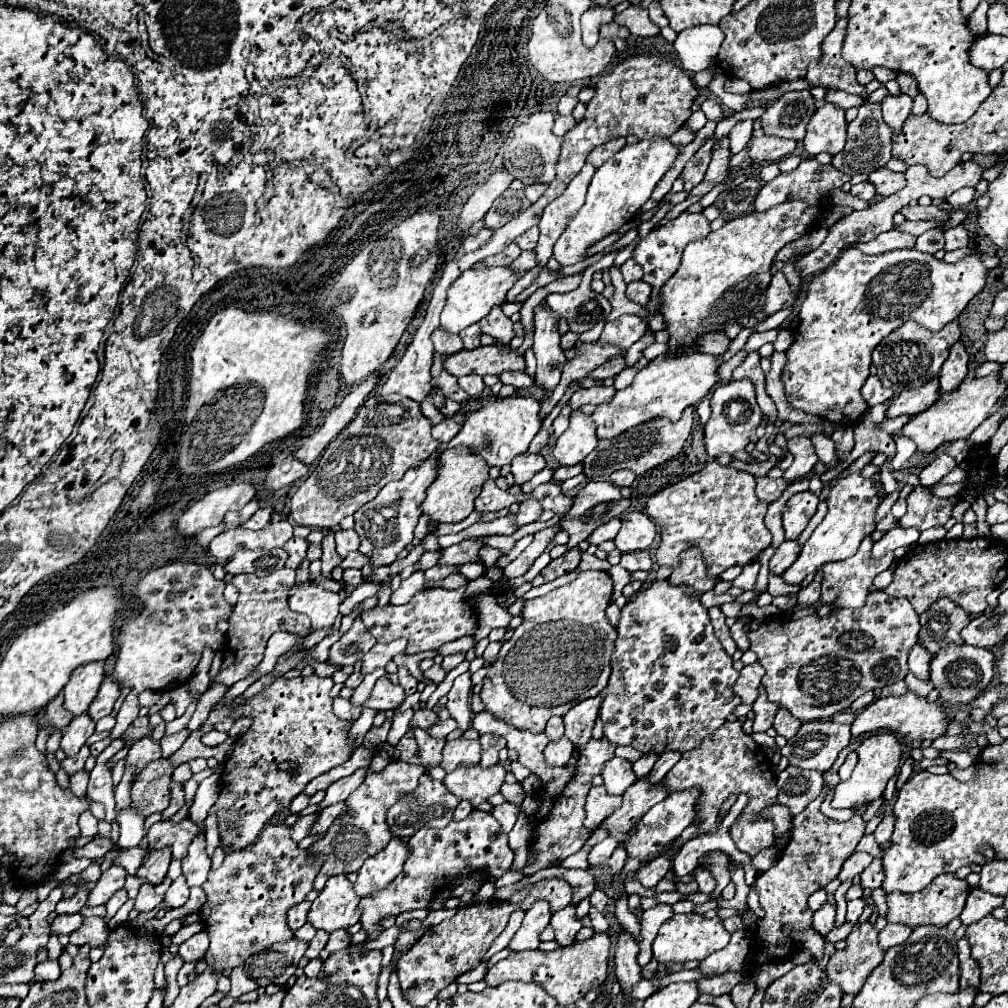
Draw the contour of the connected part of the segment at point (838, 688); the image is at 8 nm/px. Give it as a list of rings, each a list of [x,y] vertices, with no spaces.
[[[873,590],[867,596],[863,608],[839,610],[825,618],[819,618],[817,614],[801,620],[769,618],[761,624],[759,630],[749,632],[749,640],[751,650],[759,656],[759,662],[765,668],[763,686],[767,688],[769,700],[779,702],[801,722],[809,722],[829,720],[833,714],[849,708],[851,702],[861,694],[889,686],[897,680],[905,680],[909,672],[907,656],[911,648],[917,644],[919,628],[919,616],[907,598],[895,598],[887,596],[881,590]]]

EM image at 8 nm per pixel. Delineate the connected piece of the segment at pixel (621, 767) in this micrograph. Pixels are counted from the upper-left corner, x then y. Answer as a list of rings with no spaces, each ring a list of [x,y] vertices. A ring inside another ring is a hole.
[[[615,756],[605,764],[603,780],[605,780],[605,788],[609,794],[623,794],[623,790],[627,790],[637,780],[637,776],[629,760]]]

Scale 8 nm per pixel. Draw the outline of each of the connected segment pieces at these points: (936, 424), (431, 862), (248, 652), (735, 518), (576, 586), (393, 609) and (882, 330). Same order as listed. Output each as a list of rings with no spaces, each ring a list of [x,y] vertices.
[[[991,374],[991,376],[975,378],[975,380],[963,380],[957,390],[939,394],[939,398],[931,404],[929,410],[913,416],[897,434],[911,438],[917,444],[919,454],[929,454],[937,450],[943,442],[951,442],[959,438],[965,440],[993,412],[1005,388],[1007,388],[1007,382],[999,382],[999,374]]]
[[[473,810],[467,818],[455,822],[451,820],[443,830],[435,828],[421,828],[409,838],[411,854],[405,860],[403,872],[385,888],[367,898],[361,898],[359,912],[361,912],[361,928],[367,932],[367,940],[377,940],[379,932],[383,930],[381,920],[387,916],[399,916],[405,910],[415,910],[429,906],[435,892],[445,886],[446,876],[448,883],[454,876],[467,876],[475,870],[483,870],[493,876],[501,878],[513,862],[513,852],[507,844],[507,836],[501,832],[499,822],[481,810]]]
[[[291,568],[275,570],[265,578],[257,578],[255,574],[233,576],[233,584],[239,588],[239,600],[229,618],[227,642],[223,648],[223,664],[215,682],[223,682],[225,686],[231,686],[237,680],[243,680],[247,676],[247,670],[251,670],[251,666],[257,666],[261,662],[265,644],[273,632],[277,630],[287,630],[291,634],[309,632],[309,618],[303,614],[291,612],[287,604],[289,588],[293,586],[293,582],[295,582],[295,570]]]
[[[709,462],[701,472],[667,486],[649,498],[645,514],[659,526],[661,544],[655,552],[659,566],[677,568],[681,552],[699,548],[709,576],[719,576],[731,566],[745,566],[757,560],[757,556],[769,548],[771,532],[763,518],[767,514],[767,502],[755,494],[755,478],[747,472],[739,472],[719,462]]]
[[[581,572],[571,584],[527,600],[523,624],[503,644],[483,680],[485,710],[519,730],[541,734],[551,716],[567,714],[577,702],[601,694],[611,676],[617,630],[605,614],[613,594],[607,572]]]
[[[461,586],[457,590],[447,588],[427,588],[417,592],[411,602],[405,606],[393,606],[387,604],[383,608],[375,606],[361,614],[365,626],[369,632],[377,638],[377,642],[391,642],[395,638],[407,638],[407,654],[417,654],[423,650],[437,650],[443,644],[457,640],[461,636],[473,636],[479,628],[479,618],[473,608],[473,600],[465,596],[467,586]]]
[[[857,248],[843,250],[835,264],[817,274],[805,290],[795,340],[781,374],[789,404],[825,422],[853,426],[867,410],[859,390],[869,376],[875,346],[909,320],[931,332],[941,330],[983,290],[985,278],[987,268],[975,256],[947,264],[915,248],[879,256],[867,256]]]

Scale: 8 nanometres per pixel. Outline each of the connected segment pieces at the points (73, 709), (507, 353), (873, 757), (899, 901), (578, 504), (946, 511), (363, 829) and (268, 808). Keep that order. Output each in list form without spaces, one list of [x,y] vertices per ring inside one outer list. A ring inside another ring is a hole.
[[[91,662],[87,666],[79,666],[79,670],[71,674],[71,680],[63,688],[63,696],[65,696],[63,708],[73,716],[87,712],[89,702],[97,696],[103,678],[105,678],[103,662]]]
[[[479,346],[473,350],[459,350],[455,354],[449,354],[443,358],[443,368],[453,374],[455,378],[467,376],[467,374],[501,374],[503,370],[523,370],[525,360],[523,354],[511,348],[501,346]]]
[[[879,732],[879,734],[865,738],[861,746],[857,748],[857,754],[859,754],[859,762],[851,778],[847,782],[841,782],[835,788],[835,796],[831,802],[833,808],[853,808],[857,804],[881,798],[889,778],[899,770],[899,764],[901,764],[901,744],[895,734],[887,734],[887,732]]]
[[[941,874],[929,886],[925,886],[915,894],[889,894],[887,904],[891,906],[891,910],[887,912],[887,922],[891,914],[891,924],[905,924],[909,928],[933,924],[941,928],[961,914],[967,896],[969,896],[969,884],[965,880],[959,880],[955,874]]]
[[[589,482],[575,496],[573,508],[561,518],[561,528],[569,534],[569,548],[589,538],[595,528],[629,508],[629,500],[611,482]]]
[[[915,486],[907,496],[907,514],[899,518],[899,526],[919,532],[943,526],[951,518],[953,506],[955,502],[951,502],[951,498],[939,498],[931,488]]]
[[[395,758],[381,772],[373,772],[371,768],[367,768],[363,784],[347,798],[347,812],[339,814],[337,820],[331,824],[331,830],[327,830],[325,836],[321,840],[313,842],[309,848],[309,852],[313,856],[325,858],[325,862],[313,882],[315,890],[321,890],[329,876],[357,872],[369,856],[377,854],[379,850],[383,850],[389,844],[393,834],[387,826],[387,810],[395,802],[399,802],[401,796],[411,794],[417,788],[417,782],[423,776],[423,772],[425,770],[421,766],[413,766],[413,764],[395,760]]]
[[[315,674],[311,676],[299,676],[299,678],[277,678],[271,686],[267,686],[261,694],[253,696],[251,700],[247,700],[243,706],[239,706],[231,716],[239,718],[239,716],[249,716],[253,718],[251,728],[241,734],[235,740],[233,746],[233,756],[223,764],[221,770],[221,778],[223,778],[223,786],[221,786],[221,794],[219,800],[211,806],[209,814],[215,814],[219,820],[219,838],[221,838],[221,848],[223,850],[243,850],[247,846],[251,846],[251,842],[255,842],[255,838],[259,836],[259,832],[263,830],[263,826],[269,822],[269,818],[287,808],[291,804],[291,800],[303,792],[303,788],[307,786],[307,782],[311,782],[315,776],[343,764],[351,750],[353,744],[349,744],[347,740],[347,730],[351,726],[351,722],[339,720],[333,712],[331,712],[331,688],[333,688],[333,678],[319,678]],[[281,762],[291,762],[295,768],[293,770],[279,770]]]

